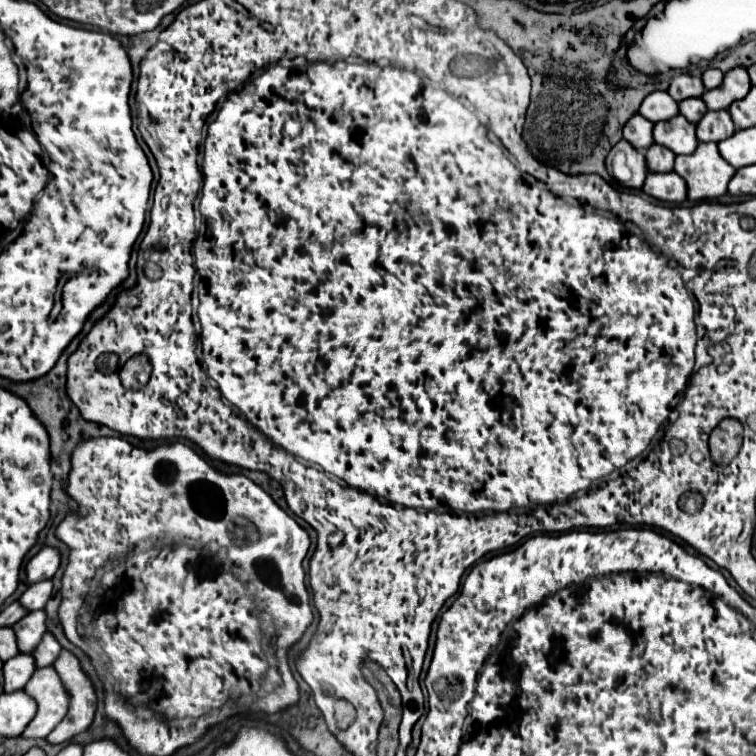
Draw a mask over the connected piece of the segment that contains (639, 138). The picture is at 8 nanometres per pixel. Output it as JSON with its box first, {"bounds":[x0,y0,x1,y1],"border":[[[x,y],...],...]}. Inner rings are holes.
{"bounds":[623,114,653,150],"border":[[[635,114],[629,118],[629,122],[623,128],[623,138],[631,142],[635,148],[643,150],[653,144],[653,122],[643,118],[641,114]]]}

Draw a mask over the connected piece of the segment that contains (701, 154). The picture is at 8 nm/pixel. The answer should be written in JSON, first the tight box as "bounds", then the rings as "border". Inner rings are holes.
{"bounds":[675,142,735,202],"border":[[[701,142],[693,154],[675,158],[675,172],[687,182],[689,200],[699,202],[723,196],[735,168],[723,160],[715,142]]]}

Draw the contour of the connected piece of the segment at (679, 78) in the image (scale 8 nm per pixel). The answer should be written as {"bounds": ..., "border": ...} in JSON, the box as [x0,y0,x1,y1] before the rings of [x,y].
{"bounds":[667,74,705,102],"border":[[[677,74],[671,78],[669,90],[667,90],[677,102],[681,102],[683,98],[691,98],[691,96],[701,96],[705,92],[705,86],[701,82],[701,78],[691,76],[691,74]]]}

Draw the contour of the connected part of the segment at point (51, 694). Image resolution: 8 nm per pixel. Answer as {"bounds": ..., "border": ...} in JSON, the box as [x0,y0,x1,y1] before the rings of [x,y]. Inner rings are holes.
{"bounds":[25,666,69,738],"border":[[[55,666],[37,668],[25,690],[37,700],[37,714],[25,728],[27,738],[47,738],[47,734],[65,718],[69,710],[69,692],[59,678]]]}

